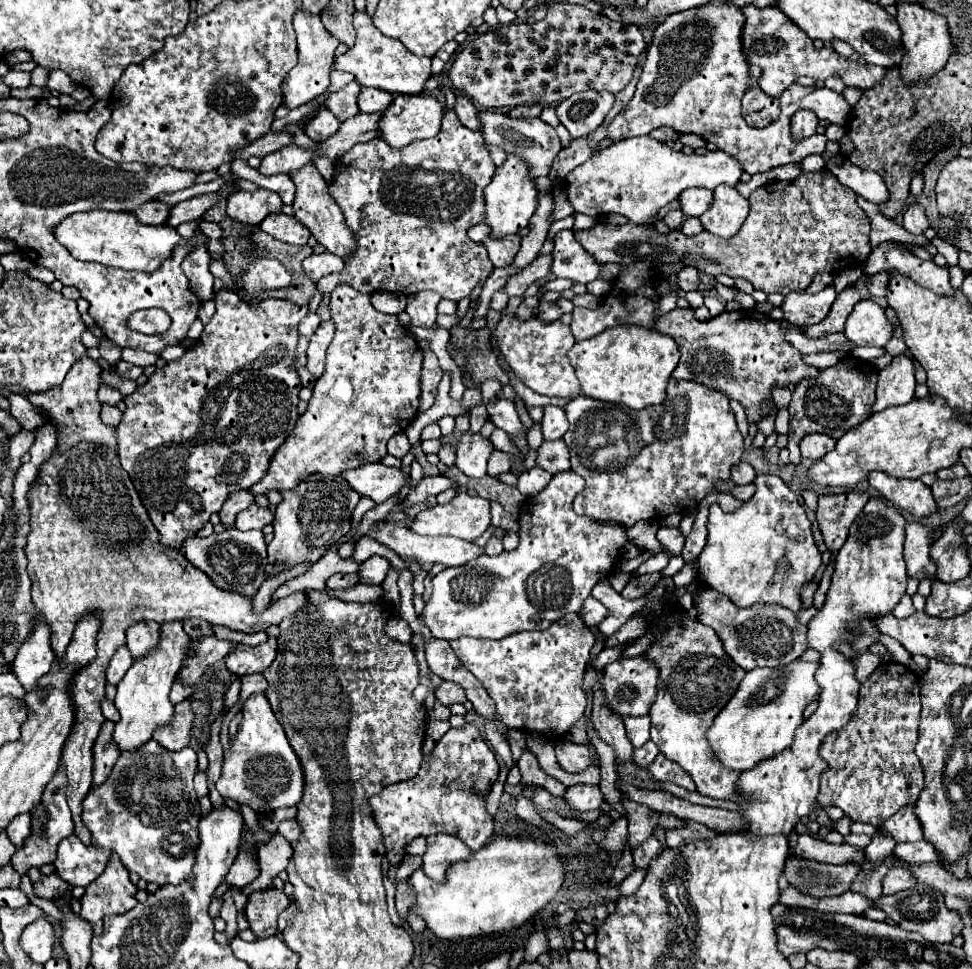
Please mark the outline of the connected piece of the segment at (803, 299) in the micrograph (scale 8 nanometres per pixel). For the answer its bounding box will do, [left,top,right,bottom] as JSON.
[782,286,836,326]

